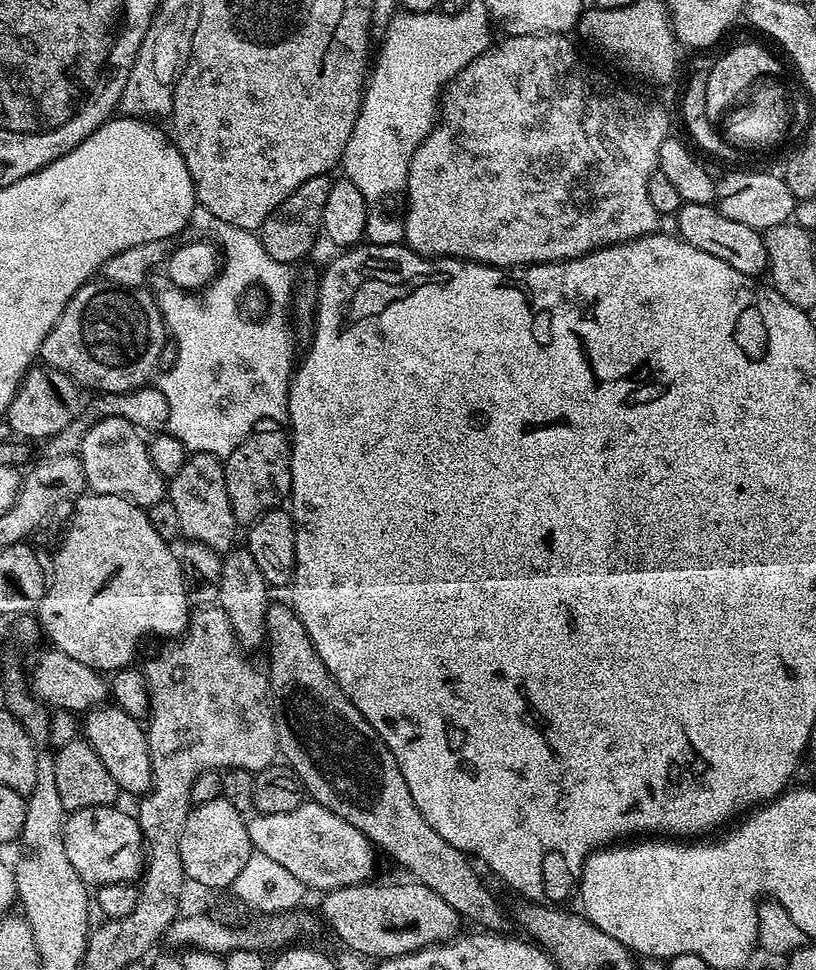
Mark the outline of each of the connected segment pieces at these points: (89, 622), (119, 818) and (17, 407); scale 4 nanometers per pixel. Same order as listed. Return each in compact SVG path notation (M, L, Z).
M97 492L77 496L71 508L68 529L60 540L52 568L50 564L50 583L38 609L38 628L48 635L47 643L62 654L70 654L82 666L90 666L101 674L111 674L135 661L132 659L136 656L136 643L143 636L179 637L188 626L188 588L184 585L179 555L150 526L145 509L126 498Z
M120 806L83 808L65 819L64 834L66 855L87 885L139 881L144 870L144 839L131 811L123 812Z
M45 364L34 366L24 376L19 390L11 400L6 419L17 437L24 440L31 440L30 438L44 440L77 419L80 395L82 394L79 385L76 385L68 375Z

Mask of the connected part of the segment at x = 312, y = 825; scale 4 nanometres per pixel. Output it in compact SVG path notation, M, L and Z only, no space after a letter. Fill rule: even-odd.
M305 802L286 814L256 814L247 821L247 826L253 849L266 854L266 858L290 870L294 878L304 883L305 889L317 888L318 893L325 894L340 887L367 884L373 879L372 871L376 868L377 849L366 838L366 834L362 834L362 830L354 830L354 826L346 822L346 818L338 818L338 814L326 810L326 806Z

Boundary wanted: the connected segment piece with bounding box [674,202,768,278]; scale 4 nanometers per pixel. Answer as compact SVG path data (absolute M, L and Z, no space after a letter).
M681 203L679 212L674 217L675 231L680 239L690 246L698 246L698 250L706 250L706 254L714 254L714 258L722 258L734 270L742 270L742 274L753 278L765 275L768 267L766 246L763 235L757 229L745 226L743 222L734 222L734 218L726 218L712 204Z

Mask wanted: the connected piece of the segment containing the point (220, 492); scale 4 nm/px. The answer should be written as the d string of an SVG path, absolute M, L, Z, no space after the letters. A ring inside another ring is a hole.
M205 452L191 453L182 470L178 470L178 474L171 477L166 488L166 498L174 502L180 534L185 541L202 542L202 546L210 546L210 550L221 554L232 551L237 543L238 525L234 510L230 510L230 494L226 494L226 478L221 457Z

